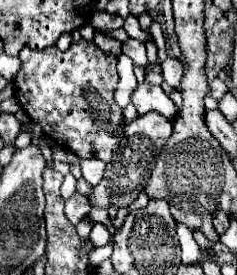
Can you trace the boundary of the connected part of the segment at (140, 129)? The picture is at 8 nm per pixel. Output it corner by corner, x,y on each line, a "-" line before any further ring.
145,113
143,117
137,117
131,123
127,123
123,133
125,139
119,141
119,149
115,151
113,159
107,163
101,183
89,195
91,205
97,207
109,207
109,203
115,203
117,207
129,205
145,189
147,177
151,177
151,169
155,167
155,157
169,141
171,133
173,133
173,125
161,113

